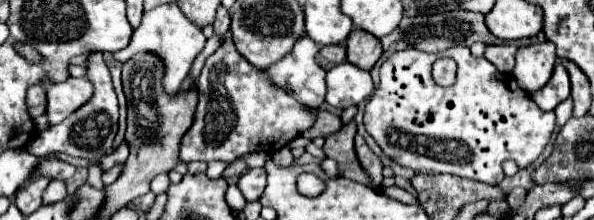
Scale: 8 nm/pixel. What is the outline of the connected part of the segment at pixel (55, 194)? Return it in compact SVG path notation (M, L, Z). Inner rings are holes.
M53 180L53 182L49 182L47 190L43 192L43 204L61 202L65 196L67 196L67 190L65 190L65 182L61 182L61 180Z

